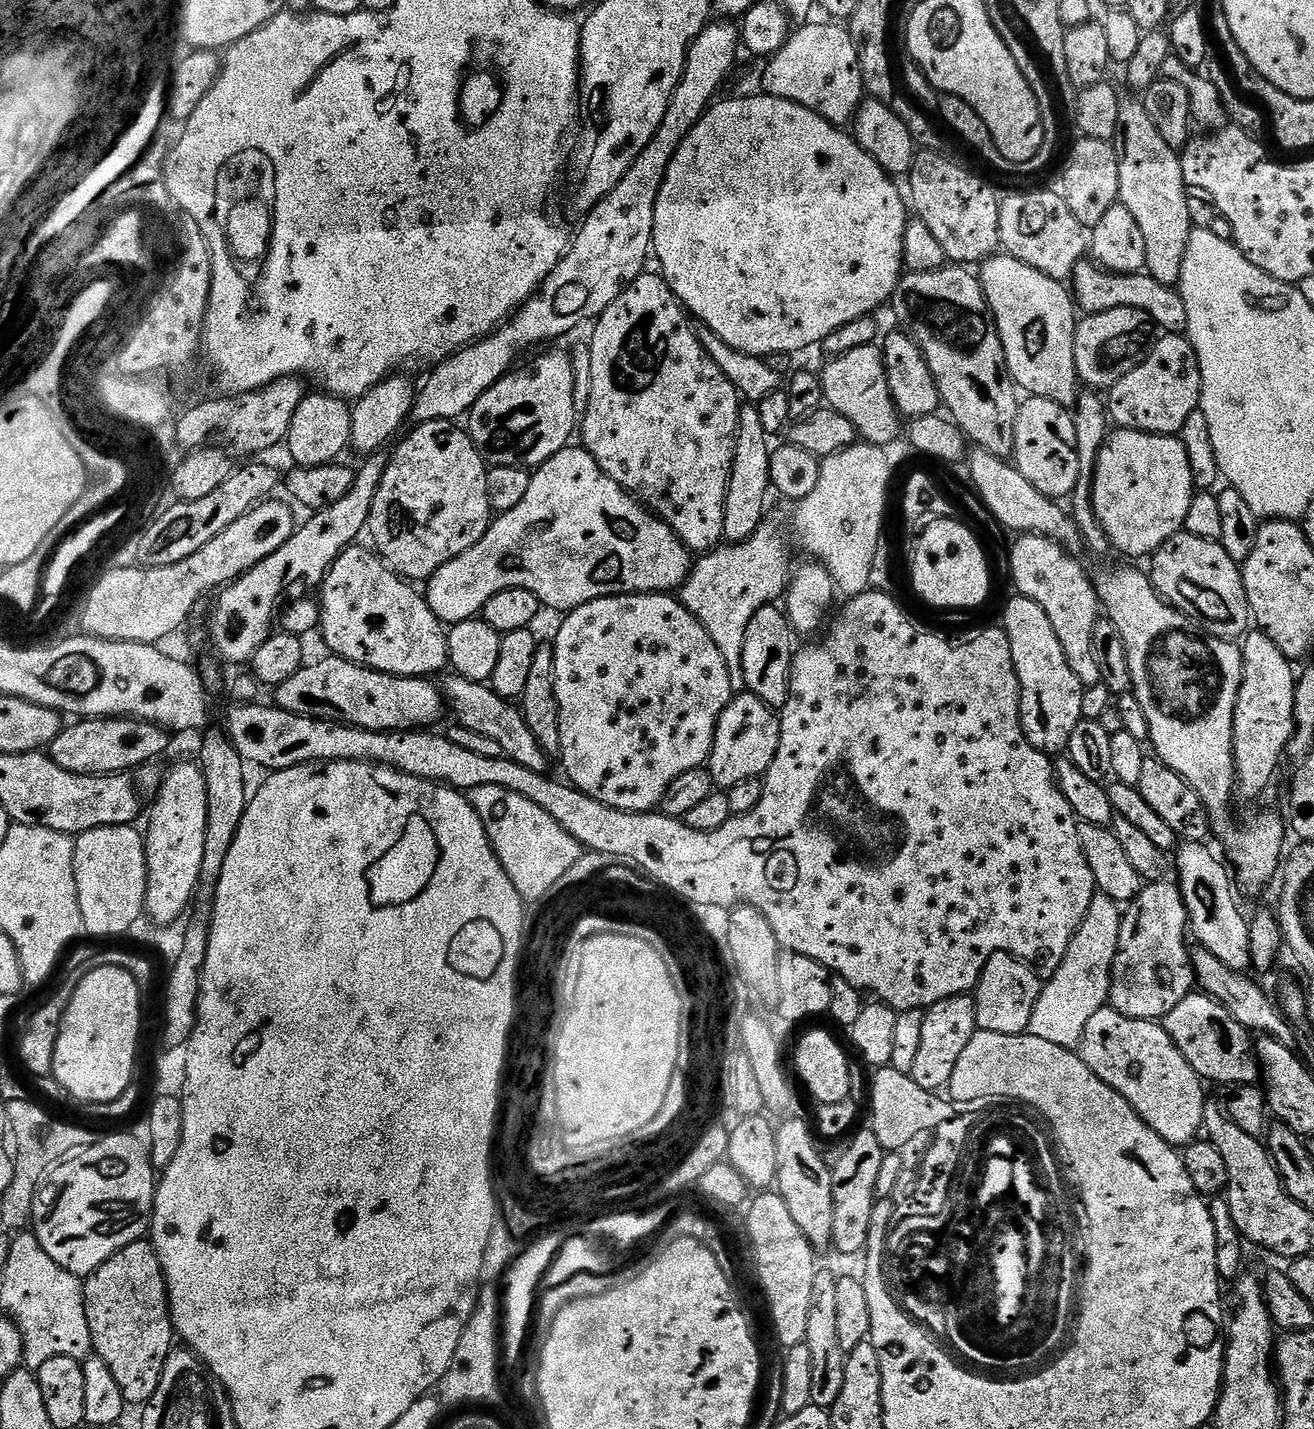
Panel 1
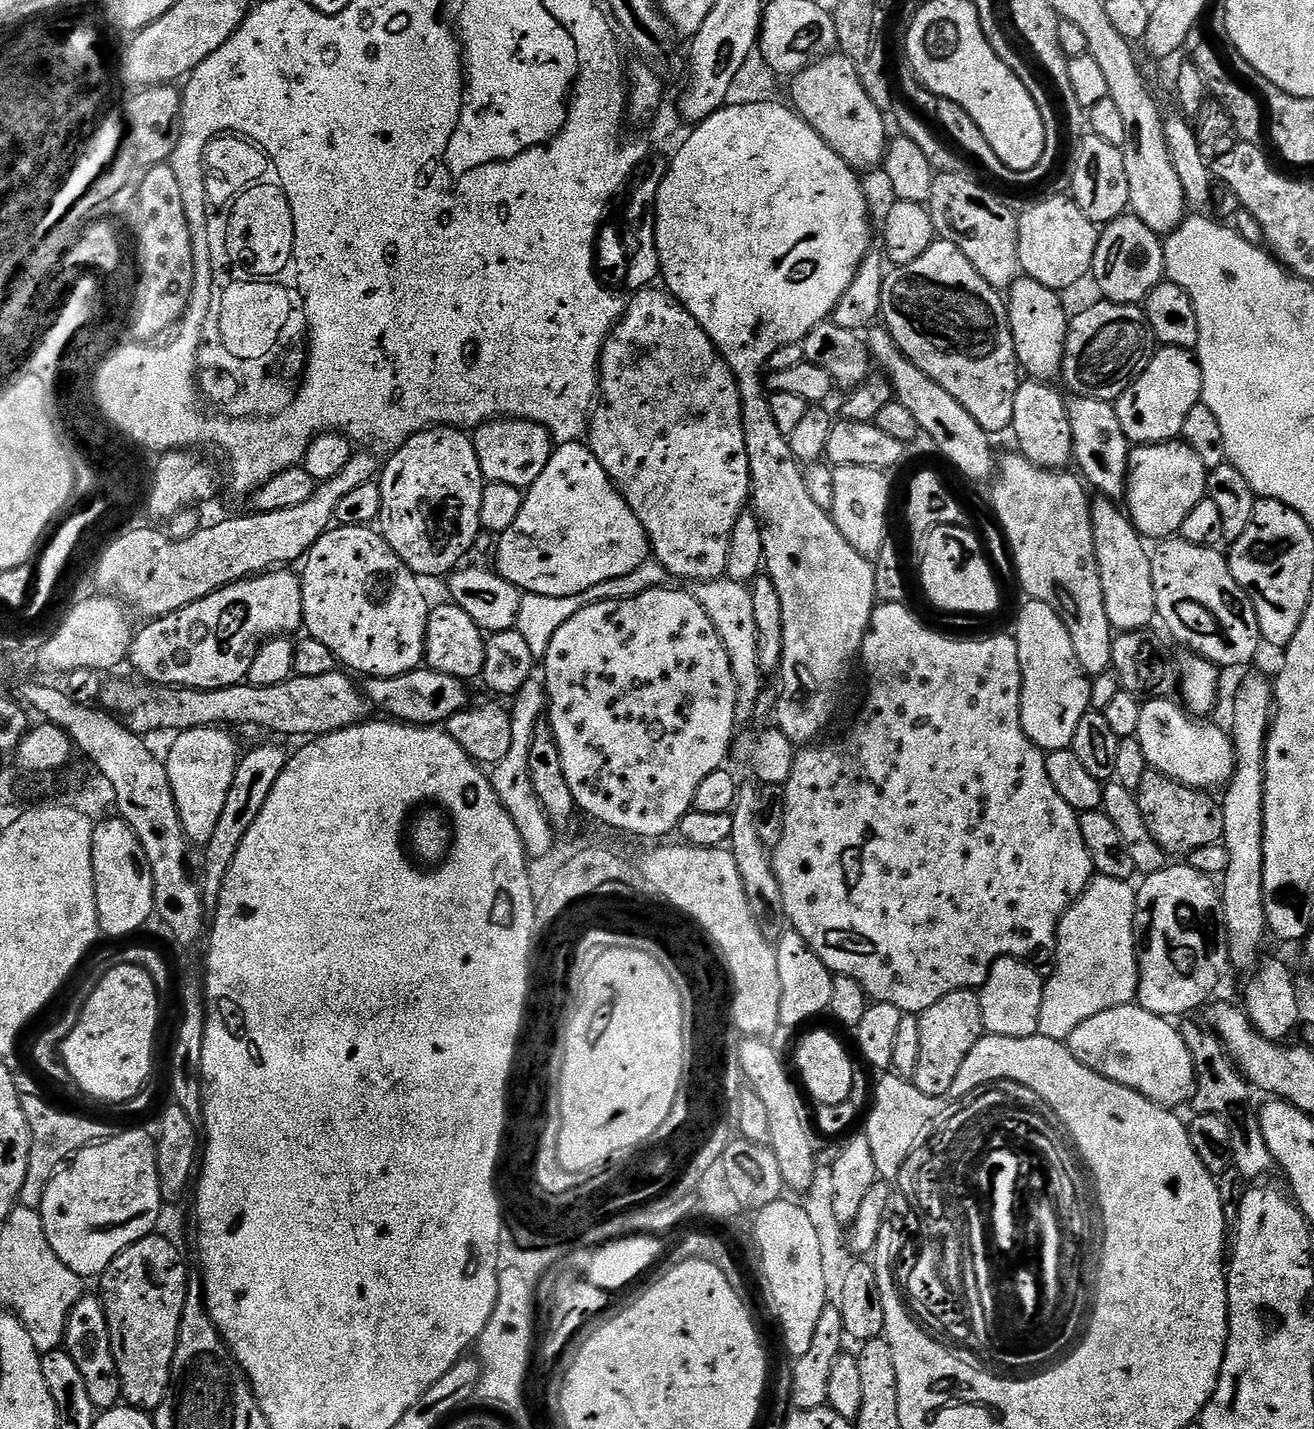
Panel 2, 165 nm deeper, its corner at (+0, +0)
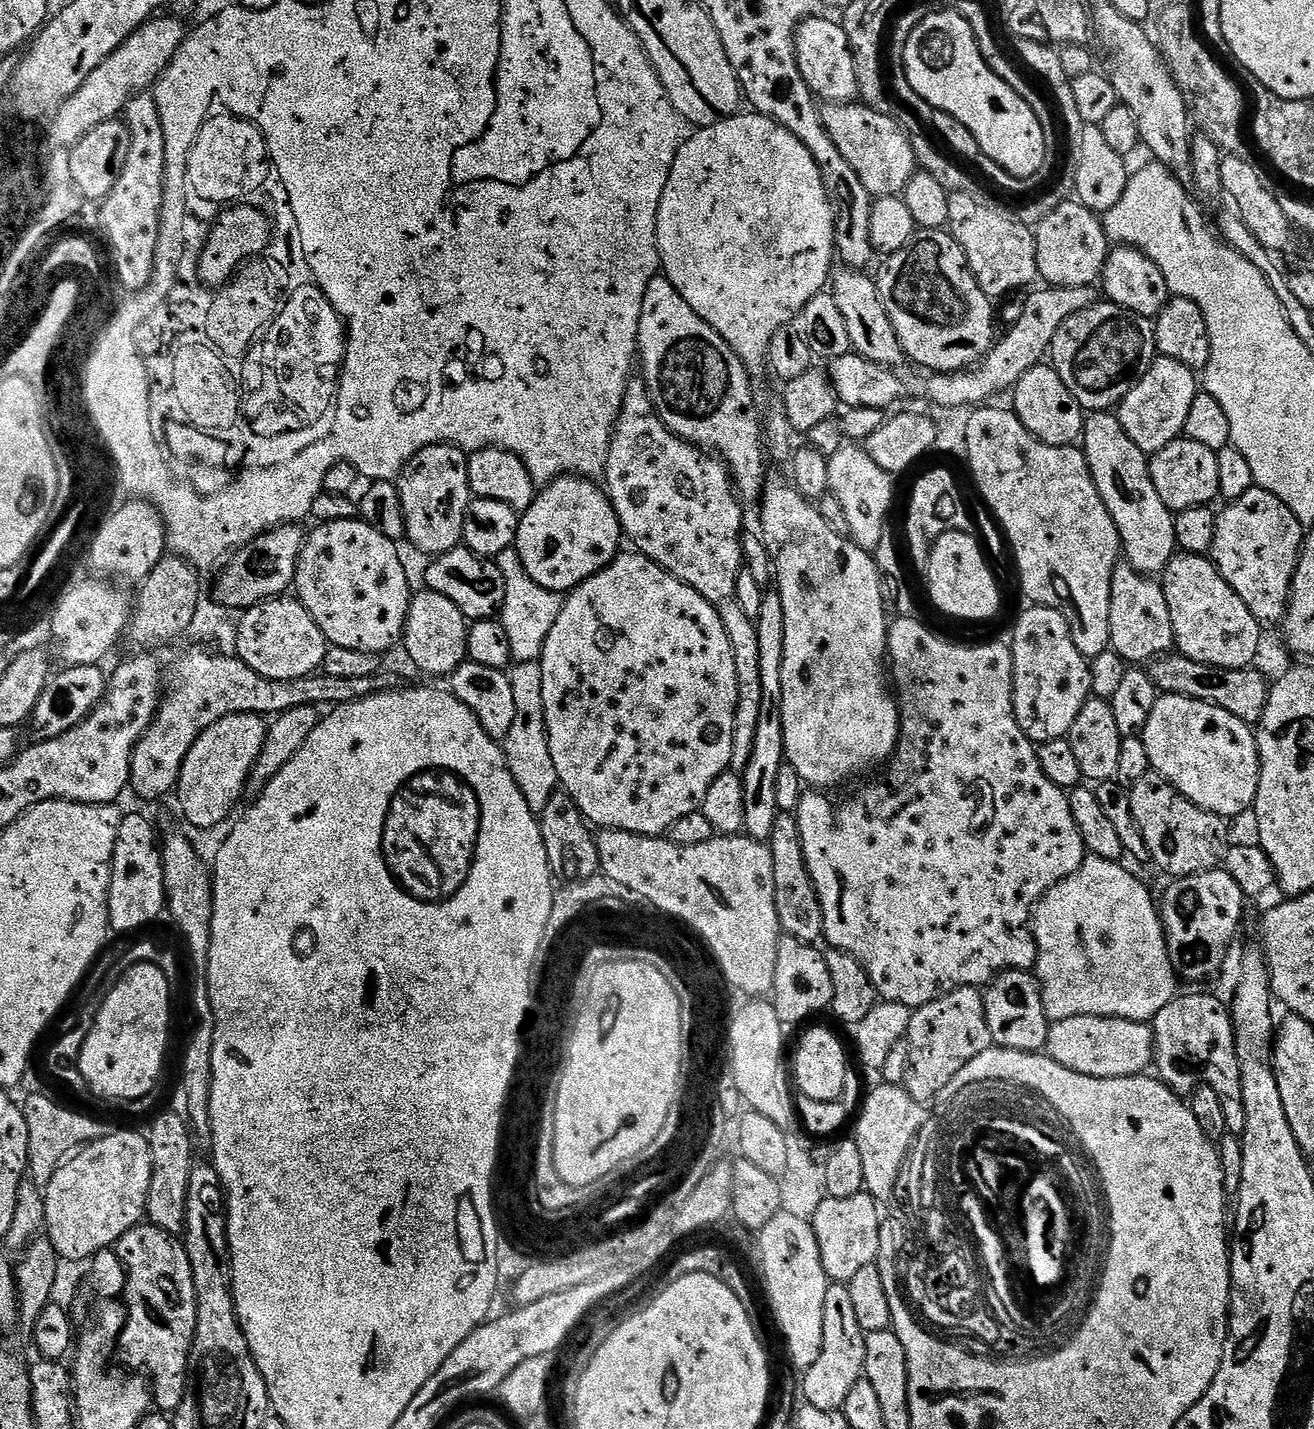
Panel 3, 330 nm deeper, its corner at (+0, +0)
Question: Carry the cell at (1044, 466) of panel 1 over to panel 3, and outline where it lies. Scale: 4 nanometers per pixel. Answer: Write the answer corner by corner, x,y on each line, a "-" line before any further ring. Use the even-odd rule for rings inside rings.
1041,362
1026,370
1026,374
1018,378
1011,396
1011,407
1017,418
1022,426
1026,426
1026,430
1030,430
1030,434
1034,434
1036,440
1066,448
1075,445
1083,437
1086,409
1076,401
1074,394
1070,394
1066,382
1058,378
1051,363

